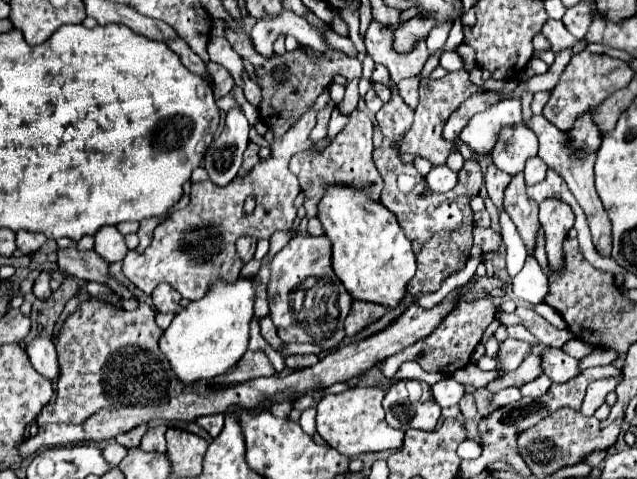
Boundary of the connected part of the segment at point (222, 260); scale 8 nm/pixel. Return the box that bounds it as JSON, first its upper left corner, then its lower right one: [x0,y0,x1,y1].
[122,81,334,301]

